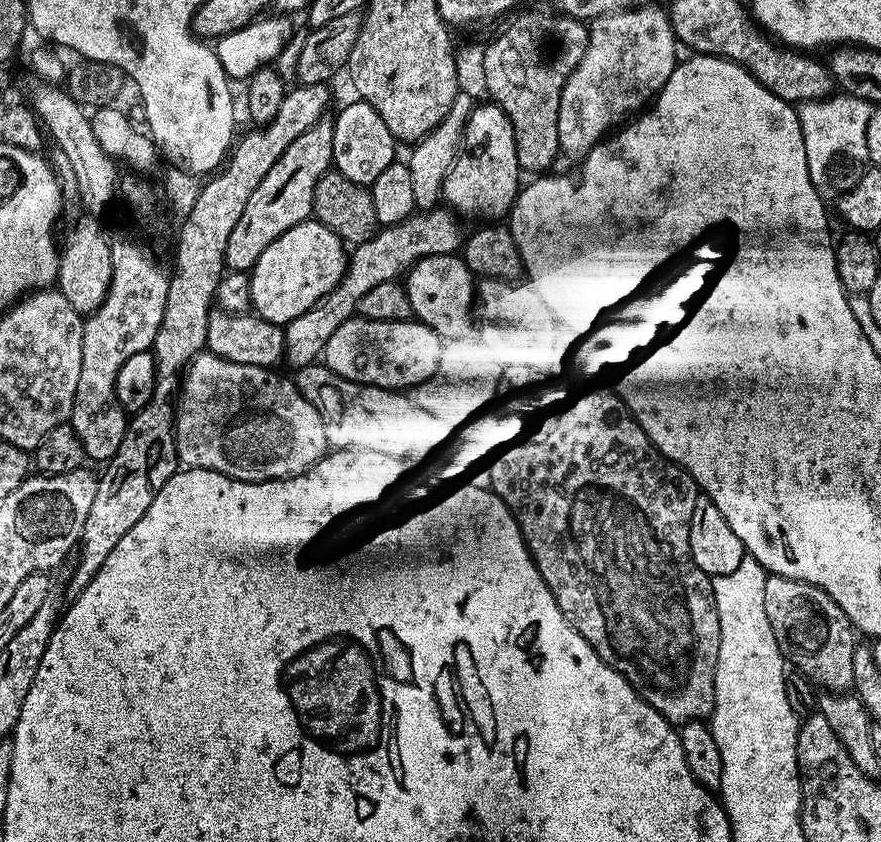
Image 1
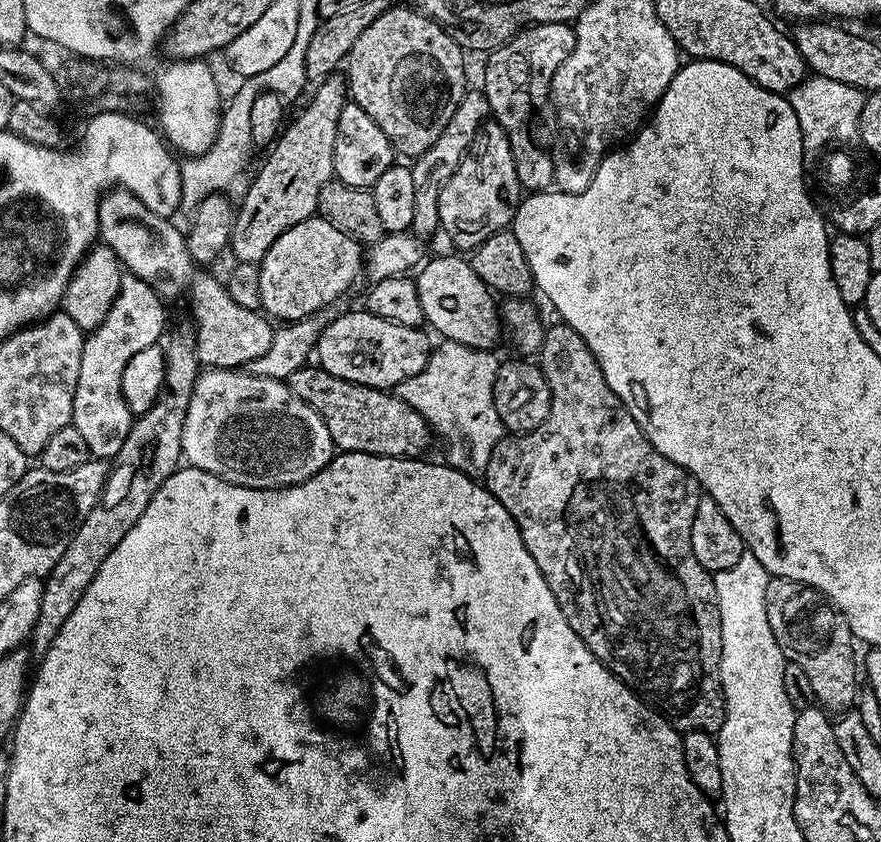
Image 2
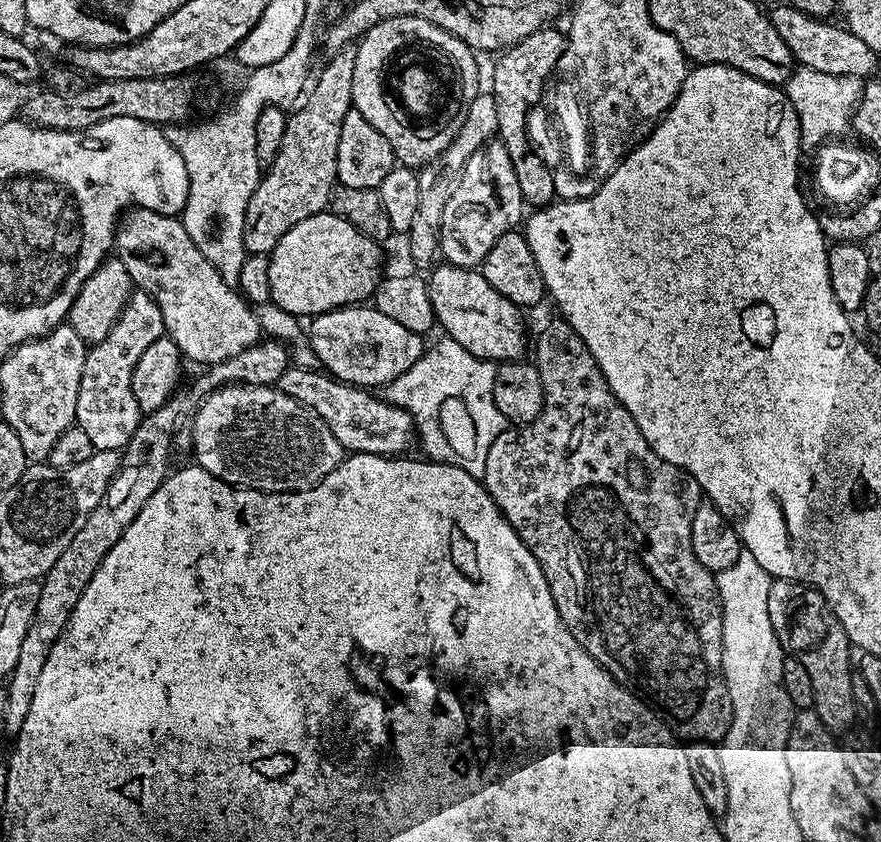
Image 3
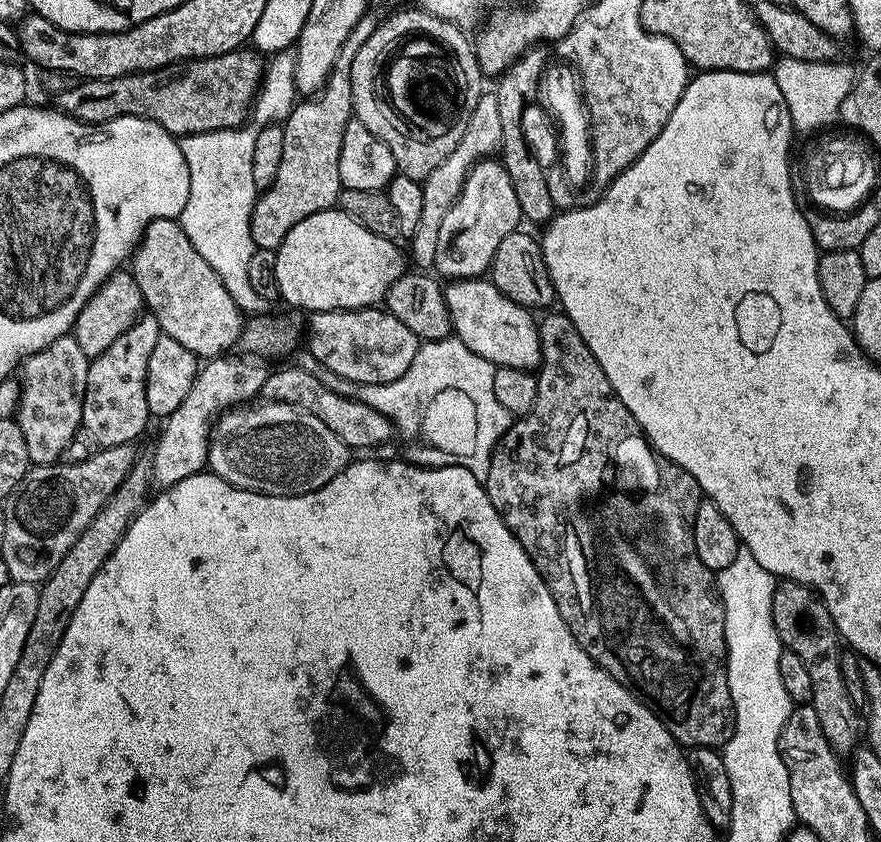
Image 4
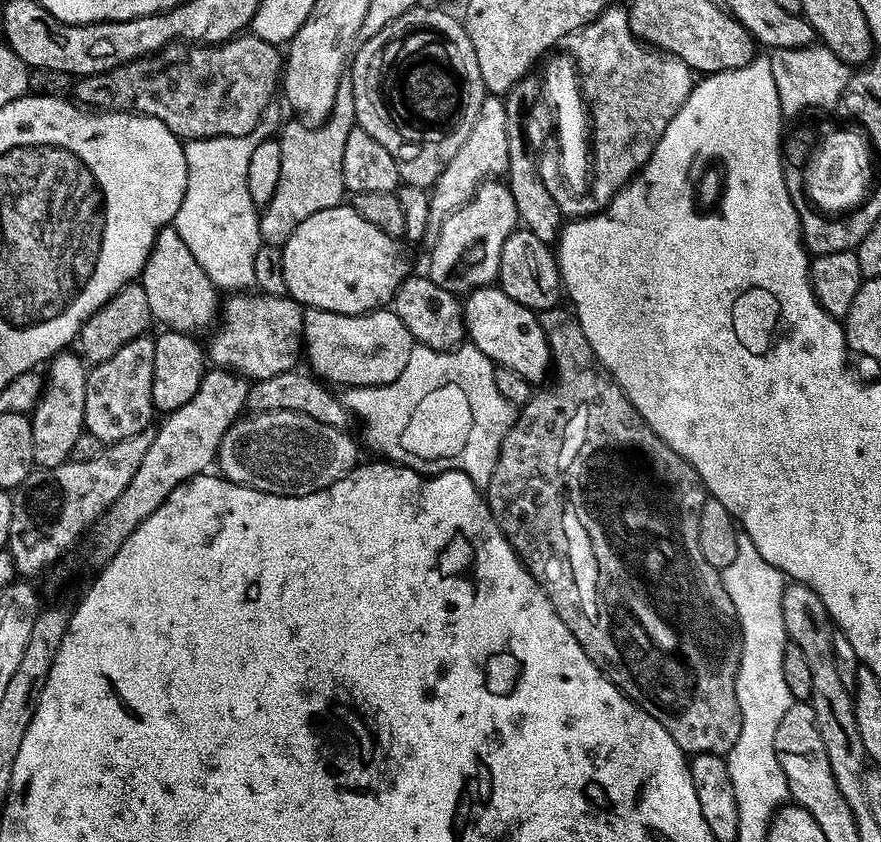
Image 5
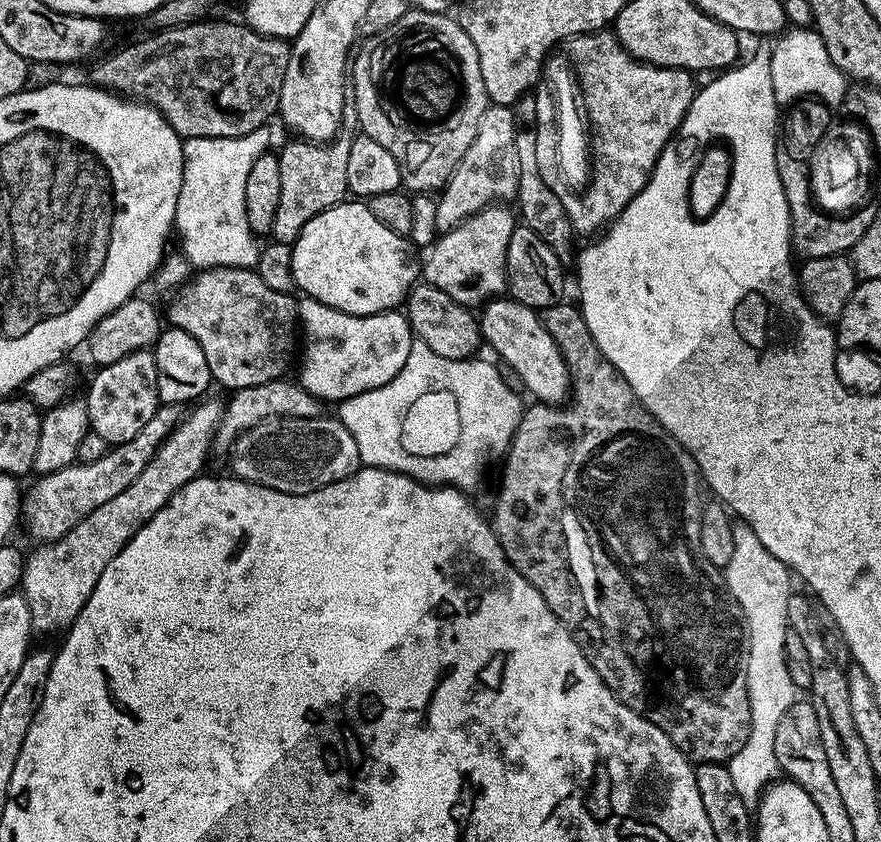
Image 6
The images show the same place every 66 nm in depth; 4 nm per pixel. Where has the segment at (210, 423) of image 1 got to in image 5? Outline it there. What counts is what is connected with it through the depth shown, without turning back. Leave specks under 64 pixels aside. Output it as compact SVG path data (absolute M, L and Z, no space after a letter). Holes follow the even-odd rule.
M290 410L241 415L226 430L218 453L218 472L243 488L279 496L314 494L350 474L357 467L356 444L342 428L314 422Z

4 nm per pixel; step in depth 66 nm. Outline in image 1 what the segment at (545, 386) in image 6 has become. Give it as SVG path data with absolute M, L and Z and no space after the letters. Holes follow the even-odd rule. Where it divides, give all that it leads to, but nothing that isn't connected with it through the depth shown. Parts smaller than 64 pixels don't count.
M459 255L431 256L422 258L413 264L406 273L406 287L412 315L426 328L434 329L441 338L464 338L469 335L468 327L474 324L474 301L476 298L476 284L472 271L464 264Z

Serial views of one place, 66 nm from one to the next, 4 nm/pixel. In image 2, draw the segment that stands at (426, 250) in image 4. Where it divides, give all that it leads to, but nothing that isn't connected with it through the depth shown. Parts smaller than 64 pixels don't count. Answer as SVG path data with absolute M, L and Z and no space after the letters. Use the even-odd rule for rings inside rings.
M483 90L465 92L458 110L454 110L454 118L450 118L446 130L442 130L438 142L434 142L434 146L430 146L430 150L426 150L421 156L417 156L411 161L415 195L414 218L410 229L413 236L425 238L424 236L432 236L438 232L440 228L438 194L442 194L442 186L446 186L446 182L450 182L454 170L458 170L462 158L468 152L470 142L474 142L476 132L480 129L481 124L489 119L489 116L486 94Z

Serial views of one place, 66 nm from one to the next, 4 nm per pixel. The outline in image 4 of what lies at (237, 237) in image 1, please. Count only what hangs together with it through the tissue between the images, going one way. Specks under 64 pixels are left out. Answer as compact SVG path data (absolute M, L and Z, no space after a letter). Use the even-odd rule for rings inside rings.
M365 14L360 19L358 26L350 30L350 38L346 38L342 50L338 50L338 58L324 87L315 98L301 99L284 121L282 162L278 165L278 175L270 187L257 195L250 218L250 234L257 248L279 248L286 234L290 234L302 218L310 218L310 214L318 214L339 201L342 185L338 174L338 154L342 154L342 134L346 134L346 126L354 118L354 57L358 50L362 50L366 38L374 34L377 23L377 17L372 17L372 14Z

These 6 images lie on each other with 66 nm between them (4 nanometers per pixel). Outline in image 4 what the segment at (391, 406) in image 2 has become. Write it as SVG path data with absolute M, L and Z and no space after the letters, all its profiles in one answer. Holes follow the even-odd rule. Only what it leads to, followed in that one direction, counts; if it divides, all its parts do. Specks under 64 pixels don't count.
M295 366L280 368L277 372L276 369L269 371L266 386L262 386L260 396L266 400L282 402L295 408L302 408L305 412L312 412L314 418L326 422L326 426L330 426L330 430L334 430L334 434L342 438L342 442L349 450L376 448L394 436L394 425L381 412L374 410L374 406L366 406L361 400L346 398L342 394L334 394L330 386L322 386L313 375L306 374Z

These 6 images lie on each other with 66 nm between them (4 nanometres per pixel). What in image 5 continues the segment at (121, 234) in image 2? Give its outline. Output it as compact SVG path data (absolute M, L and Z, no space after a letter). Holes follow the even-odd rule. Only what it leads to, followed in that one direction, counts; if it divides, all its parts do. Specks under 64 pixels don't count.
M169 226L154 238L154 246L146 258L138 283L146 290L153 321L174 332L200 334L203 328L211 329L218 316L218 289L202 270L189 247L179 237L178 230Z

